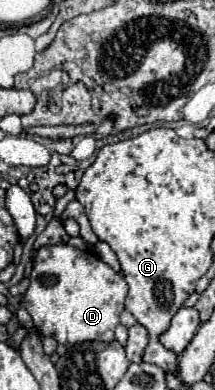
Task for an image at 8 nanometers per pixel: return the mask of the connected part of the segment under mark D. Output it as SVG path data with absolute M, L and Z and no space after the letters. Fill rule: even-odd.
M46 245L38 249L34 269L30 275L30 285L24 293L24 307L32 317L34 327L42 337L54 337L66 347L74 347L84 341L114 341L114 329L120 323L120 313L124 311L124 299L128 295L128 285L120 273L108 267L92 251L80 251L70 245Z

